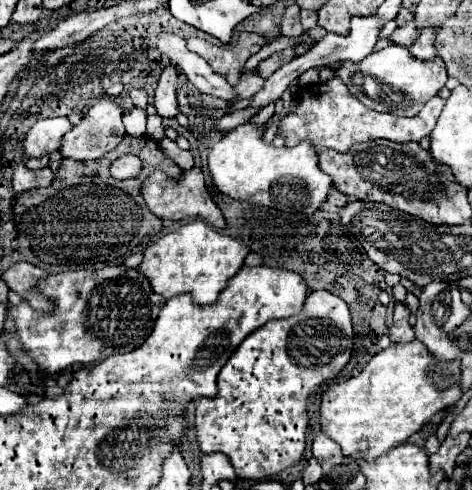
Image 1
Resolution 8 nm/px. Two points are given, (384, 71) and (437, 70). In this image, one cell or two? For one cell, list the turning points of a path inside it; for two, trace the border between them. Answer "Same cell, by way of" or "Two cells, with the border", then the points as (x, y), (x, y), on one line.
Same cell, by way of (425, 77)

